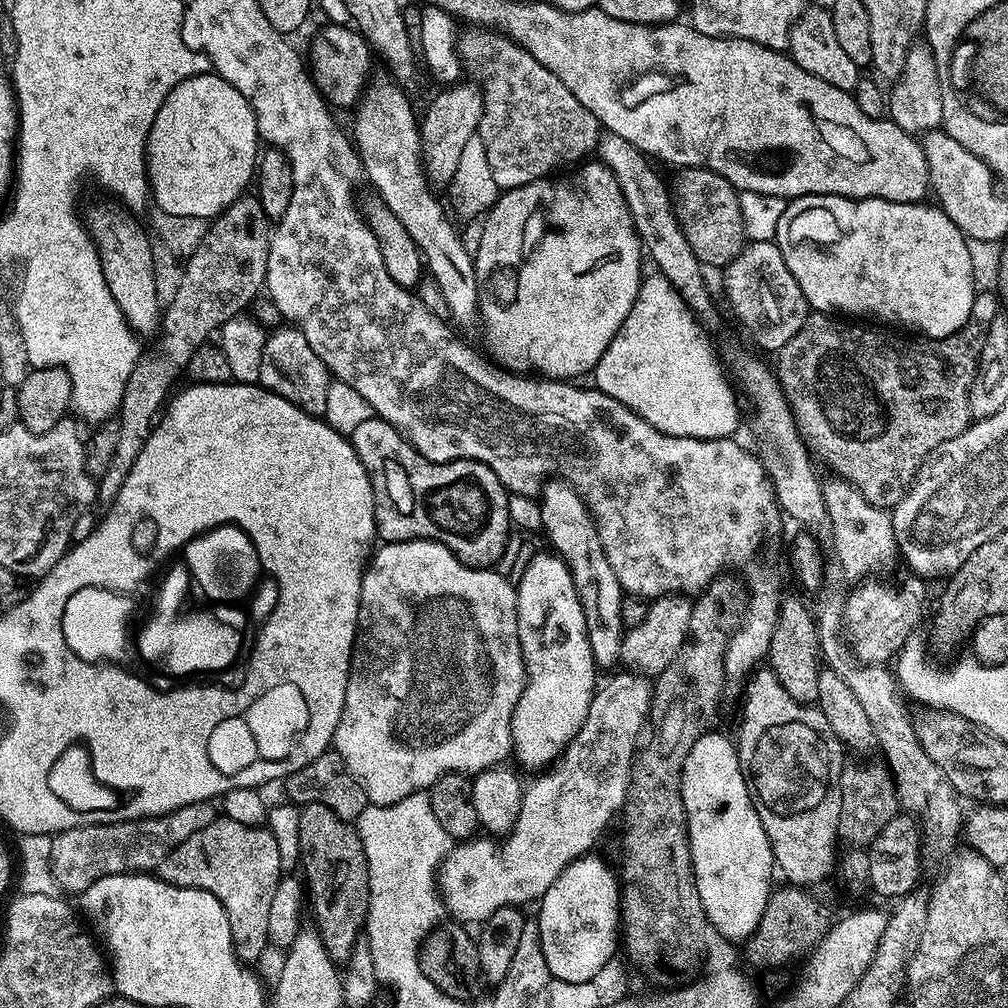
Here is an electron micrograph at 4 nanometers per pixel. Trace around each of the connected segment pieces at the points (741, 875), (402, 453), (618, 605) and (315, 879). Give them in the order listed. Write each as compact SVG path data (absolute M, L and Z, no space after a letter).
M709 730L702 738L698 738L698 742L694 742L694 750L686 754L684 763L682 798L688 819L692 872L696 876L698 894L708 915L708 923L728 940L747 941L754 934L758 922L762 922L766 902L774 891L774 861L768 835L758 818L756 806L752 803L748 784L744 781L740 756L736 753L735 743L729 737L727 740L726 737L719 736L716 730Z
M373 418L362 422L350 435L354 450L366 466L366 474L374 490L376 531L384 542L394 540L436 540L444 544L463 564L471 568L492 568L508 544L508 499L510 493L503 482L477 460L451 460L445 464L430 462L394 426Z
M552 478L543 485L539 493L540 509L538 515L543 524L543 531L548 531L548 540L555 551L568 563L574 586L580 589L580 601L586 618L586 630L590 638L590 648L594 654L597 669L615 669L621 663L620 651L624 641L624 599L626 593L620 587L618 574L606 558L602 538L596 529L596 520L588 509L583 496L567 480Z
M305 804L300 808L300 814L299 859L306 881L306 896L310 908L312 904L312 916L316 919L314 927L330 958L335 962L347 962L368 924L370 878L364 853L364 837L356 831L355 823L342 819L325 804Z

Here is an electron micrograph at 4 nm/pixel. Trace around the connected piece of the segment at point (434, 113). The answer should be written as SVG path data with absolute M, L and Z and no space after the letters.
M453 83L441 87L442 90L422 112L420 120L420 151L424 158L424 175L429 185L451 185L458 170L458 158L462 158L462 150L466 150L466 142L477 135L484 113L484 94L479 83Z

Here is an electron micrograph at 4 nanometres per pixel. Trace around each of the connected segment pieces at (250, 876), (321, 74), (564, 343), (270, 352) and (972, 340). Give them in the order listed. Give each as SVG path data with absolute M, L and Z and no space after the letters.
M217 818L170 850L170 854L162 858L158 875L179 888L201 888L214 894L214 898L222 902L226 918L230 918L236 953L245 962L258 960L270 943L270 901L274 899L274 886L278 886L282 875L279 843L267 827L242 826L242 822Z
M331 22L325 23L324 26L325 28L312 40L312 64L310 60L310 70L314 75L315 83L326 97L329 105L335 106L337 109L339 109L338 107L350 107L349 109L351 109L353 106L359 105L361 97L370 83L370 77L373 75L372 59L374 60L374 53L368 41L364 39L364 35L355 27L349 26L347 23L334 24Z
M584 162L579 166L573 167L571 170L565 171L563 174L553 174L542 180L535 180L526 186L518 186L517 188L509 188L501 191L500 195L496 197L495 204L492 205L490 211L483 217L484 229L480 232L480 245L474 248L474 259L476 261L476 281L478 282L478 290L480 291L480 318L482 321L482 333L488 339L488 348L492 351L493 356L500 362L504 362L503 367L513 374L539 374L541 377L549 380L562 380L565 382L575 381L576 376L584 376L595 369L596 364L602 358L602 354L606 354L606 346L610 346L610 342L618 334L618 330L622 326L622 322L626 322L626 318L630 314L630 310L634 306L634 302L638 298L638 290L640 289L640 282L642 279L642 271L640 272L640 256L642 260L642 245L640 242L640 235L636 232L636 223L630 214L630 210L626 206L626 198L624 192L620 189L614 174L607 168L606 165L599 162Z
M284 326L277 332L269 331L262 351L262 366L259 383L274 394L294 402L302 410L312 416L323 417L327 406L330 373L328 367L314 354L310 342L306 342L306 334L299 326Z
M977 291L974 298L974 306L970 310L970 318L954 334L950 334L941 340L929 340L927 338L912 338L916 340L903 340L900 336L891 336L888 332L875 332L872 328L863 328L863 323L849 322L844 318L837 318L835 315L826 312L812 312L806 319L804 325L782 346L778 355L775 357L774 371L780 383L780 389L784 391L784 399L787 400L789 408L792 410L792 417L796 419L796 427L799 429L804 443L810 449L811 455L817 461L819 459L828 467L829 473L841 476L846 482L858 486L866 498L866 502L874 502L874 506L895 508L896 504L907 494L912 487L912 480L916 476L916 471L920 469L921 464L935 452L942 442L950 442L962 430L966 430L972 423L973 418L970 414L970 402L968 401L968 391L972 383L976 381L976 372L980 368L980 355L986 342L986 336L990 330L990 322L994 322L996 317L1001 315L1002 305L998 299L997 293Z

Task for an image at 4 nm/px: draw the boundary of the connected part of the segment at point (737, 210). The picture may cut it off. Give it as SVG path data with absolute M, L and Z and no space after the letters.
M685 168L679 175L680 177L676 180L676 188L674 184L674 203L676 217L686 234L686 242L690 242L690 250L694 250L701 265L707 266L709 269L712 267L723 270L738 258L738 254L746 243L740 192L730 181L722 178L722 174L711 172L709 168Z

